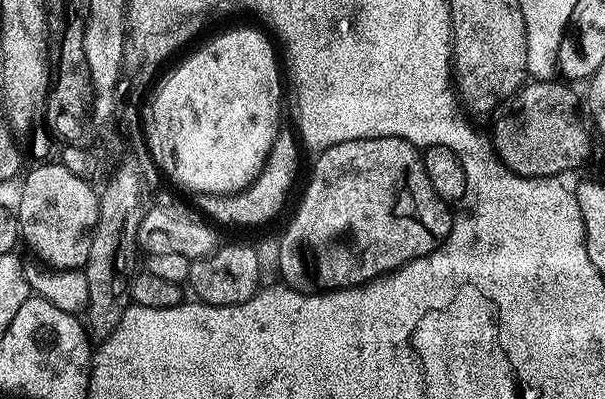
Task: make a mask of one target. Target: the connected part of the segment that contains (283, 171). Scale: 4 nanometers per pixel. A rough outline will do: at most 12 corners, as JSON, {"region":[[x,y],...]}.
{"region":[[280,128],[240,193],[200,193],[216,226],[255,229],[287,205],[300,142]]}

